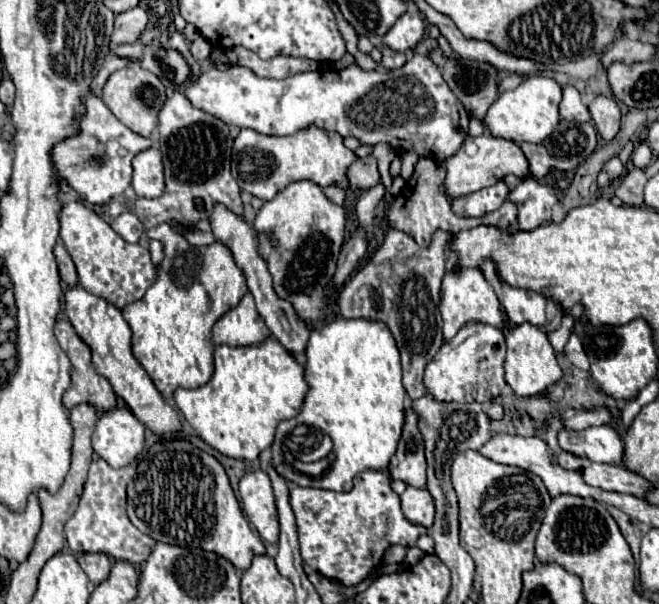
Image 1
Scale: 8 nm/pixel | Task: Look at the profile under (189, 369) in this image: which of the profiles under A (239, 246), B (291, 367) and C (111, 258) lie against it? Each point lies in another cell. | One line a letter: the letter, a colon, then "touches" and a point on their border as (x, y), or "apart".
A: touches (235, 262)
B: touches (202, 384)
C: touches (145, 291)

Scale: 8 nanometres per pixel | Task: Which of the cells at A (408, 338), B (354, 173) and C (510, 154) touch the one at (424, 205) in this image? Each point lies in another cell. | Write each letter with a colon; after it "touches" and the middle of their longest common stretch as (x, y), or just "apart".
A: touches (410, 237)
B: apart
C: touches (443, 181)

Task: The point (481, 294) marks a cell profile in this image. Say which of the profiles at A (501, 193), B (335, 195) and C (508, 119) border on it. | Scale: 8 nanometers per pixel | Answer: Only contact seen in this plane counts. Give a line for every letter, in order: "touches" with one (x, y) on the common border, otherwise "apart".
A: apart
B: apart
C: apart

